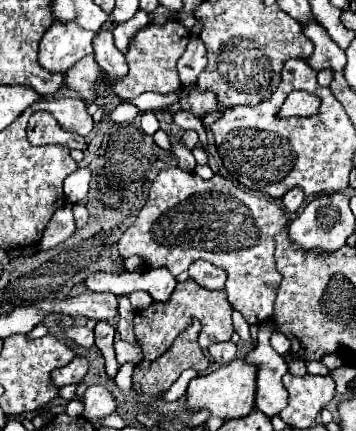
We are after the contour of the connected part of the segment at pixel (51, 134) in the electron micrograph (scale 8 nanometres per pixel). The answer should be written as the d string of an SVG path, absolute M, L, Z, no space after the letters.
M36 113L30 117L27 126L27 138L32 145L46 145L46 143L60 143L68 145L70 149L86 151L88 143L82 135L74 135L62 131L56 119L50 113Z

